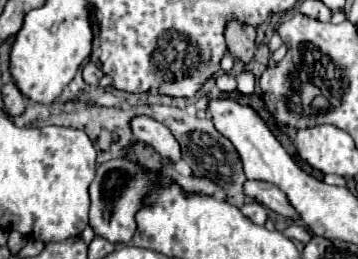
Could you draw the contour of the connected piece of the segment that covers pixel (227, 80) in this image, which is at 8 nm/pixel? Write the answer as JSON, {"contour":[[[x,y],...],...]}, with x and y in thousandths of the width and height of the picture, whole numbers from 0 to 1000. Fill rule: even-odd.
{"contour":[[[617,282],[617,290],[606,297],[606,336],[612,336],[617,351],[628,351],[628,359],[645,359],[645,351],[662,344],[662,313],[656,313],[651,290],[640,290],[640,282]]]}

